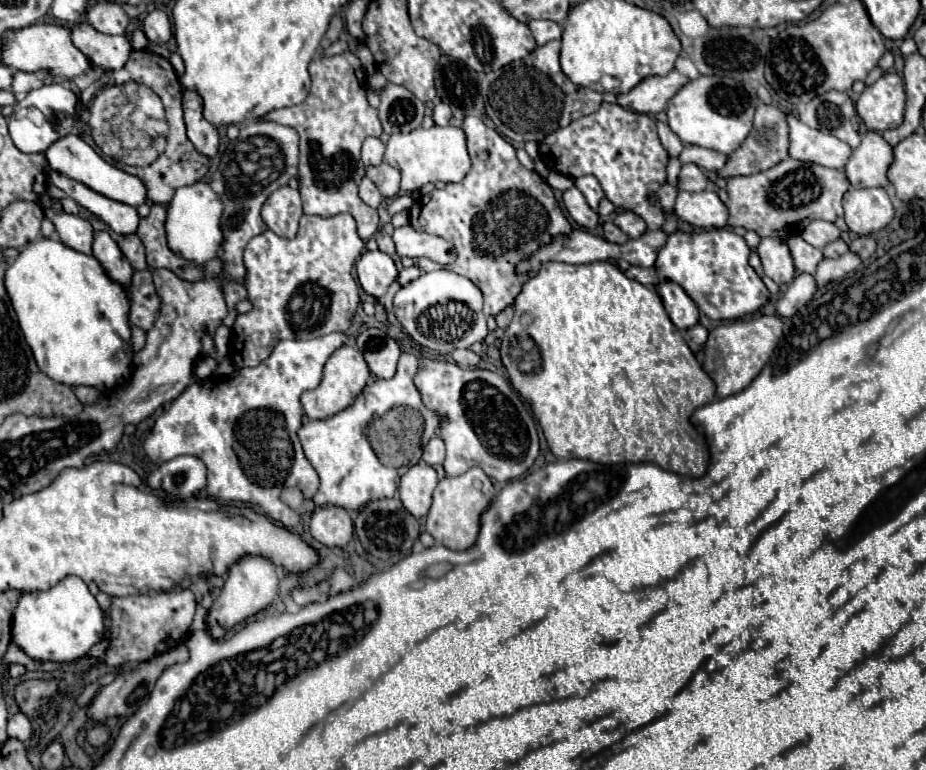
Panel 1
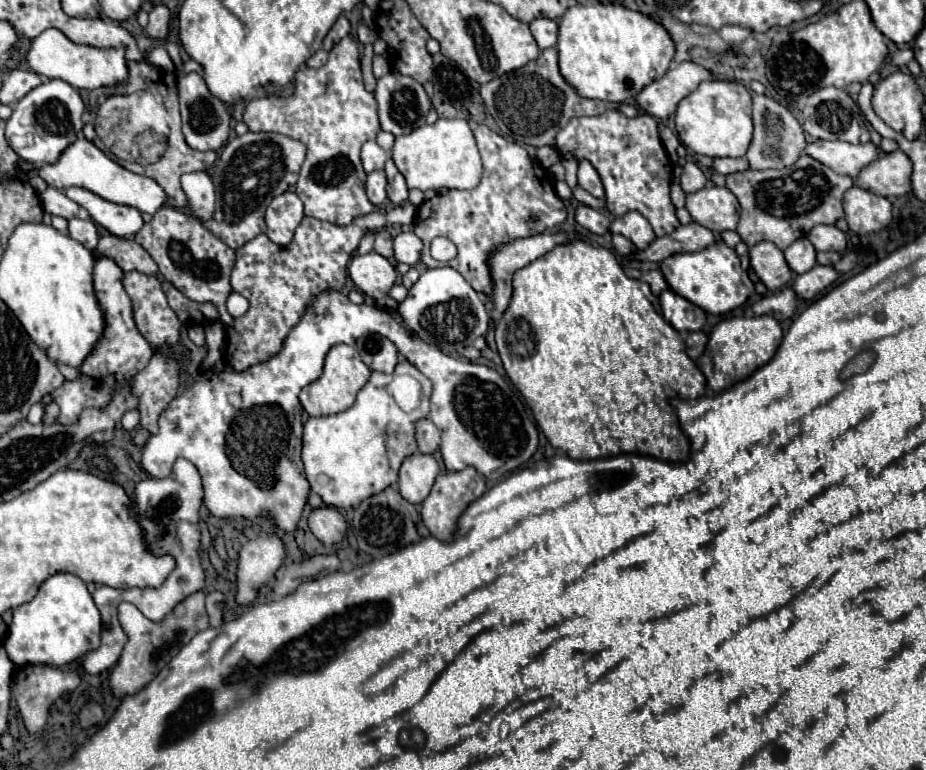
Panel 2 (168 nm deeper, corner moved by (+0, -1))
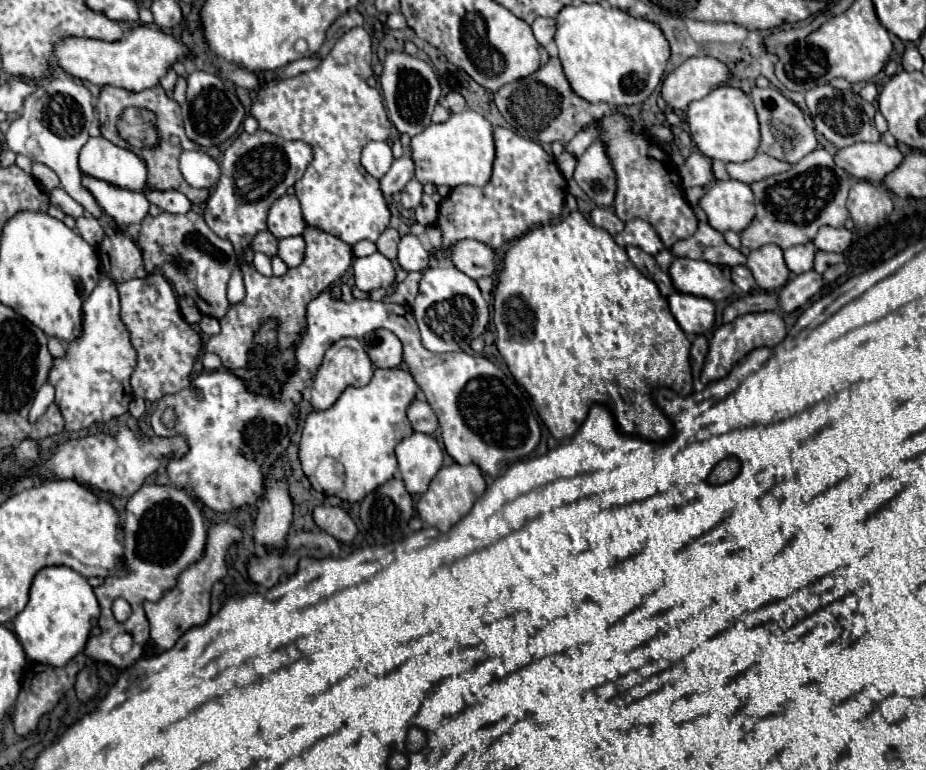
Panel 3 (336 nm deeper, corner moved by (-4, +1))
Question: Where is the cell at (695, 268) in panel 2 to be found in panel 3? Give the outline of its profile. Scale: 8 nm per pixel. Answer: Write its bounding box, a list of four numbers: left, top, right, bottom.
[669,258,733,302]

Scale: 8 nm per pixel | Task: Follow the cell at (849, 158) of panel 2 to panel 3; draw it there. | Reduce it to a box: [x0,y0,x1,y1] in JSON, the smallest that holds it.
[833,140,903,184]

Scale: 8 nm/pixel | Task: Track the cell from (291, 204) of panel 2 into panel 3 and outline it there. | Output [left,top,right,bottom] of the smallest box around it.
[267,194,305,240]

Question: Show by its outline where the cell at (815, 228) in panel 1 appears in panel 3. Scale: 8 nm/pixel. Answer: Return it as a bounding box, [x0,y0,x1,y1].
[813,228,851,252]

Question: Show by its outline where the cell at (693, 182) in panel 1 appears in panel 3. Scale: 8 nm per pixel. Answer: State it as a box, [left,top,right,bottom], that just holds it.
[679,152,713,188]

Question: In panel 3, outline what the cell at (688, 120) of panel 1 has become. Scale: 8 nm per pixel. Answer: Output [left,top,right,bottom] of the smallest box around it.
[687,86,759,162]

